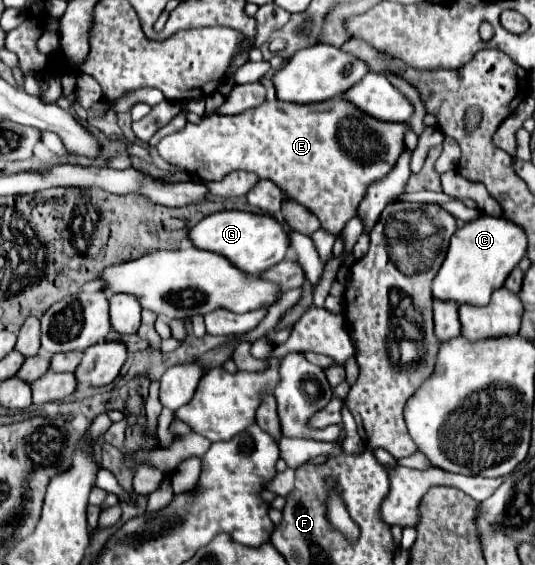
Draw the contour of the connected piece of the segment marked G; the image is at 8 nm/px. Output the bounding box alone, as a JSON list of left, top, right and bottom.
[190,211,290,275]

